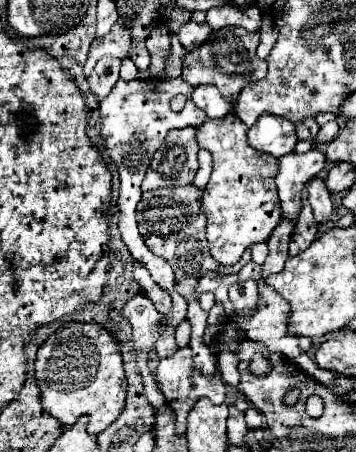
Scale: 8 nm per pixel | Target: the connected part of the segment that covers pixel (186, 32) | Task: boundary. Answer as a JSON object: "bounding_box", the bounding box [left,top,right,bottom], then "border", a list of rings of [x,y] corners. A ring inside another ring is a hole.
{"bounding_box":[177,22,213,52],"border":[[[187,22],[179,28],[177,38],[181,40],[181,44],[185,46],[187,52],[191,52],[193,48],[199,48],[201,44],[205,44],[205,40],[209,40],[213,28],[209,24],[197,24],[197,22]]]}

